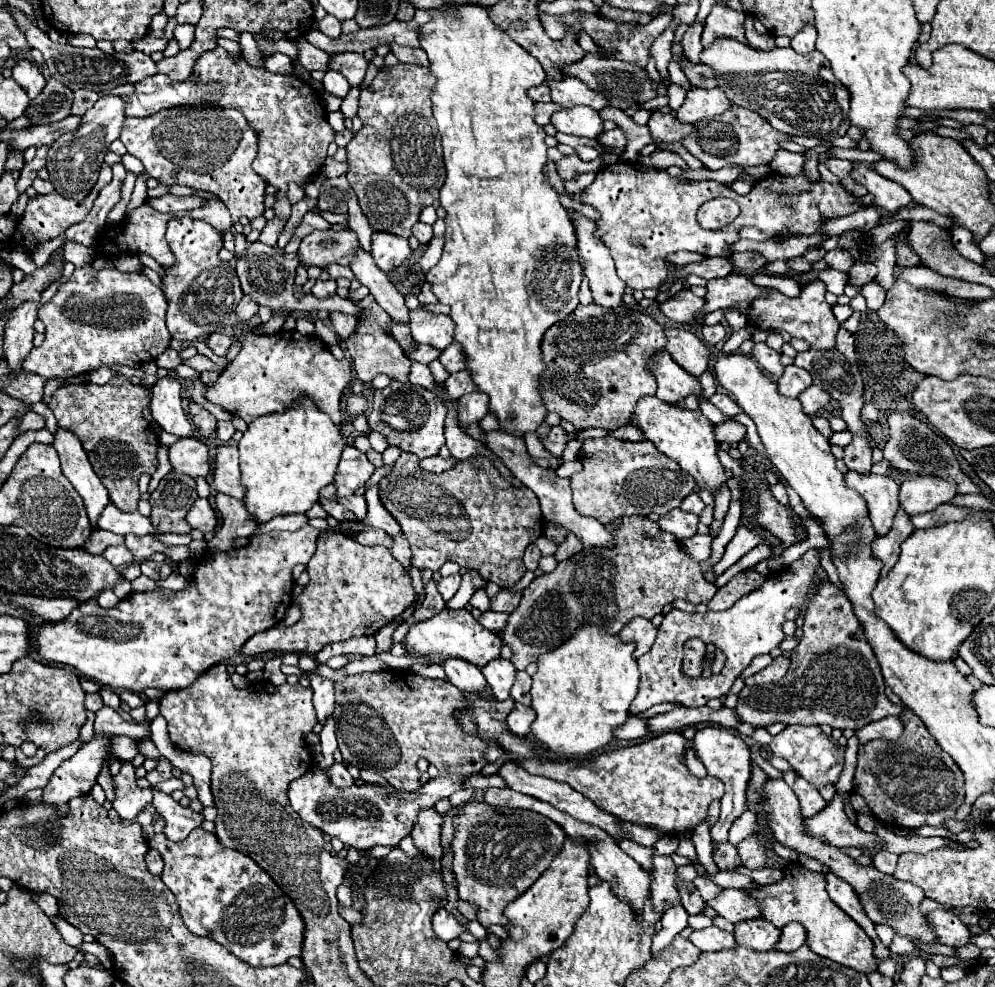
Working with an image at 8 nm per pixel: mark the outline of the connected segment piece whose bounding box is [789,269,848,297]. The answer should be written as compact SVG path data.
M824 269L824 271L810 271L804 274L798 274L795 276L789 275L796 282L800 284L806 284L808 281L820 279L820 281L824 281L826 285L828 285L828 291L830 293L834 293L834 295L842 295L844 293L844 287L846 287L846 283L848 283L848 277L844 275L844 273L840 273L840 271L834 271L834 269Z

